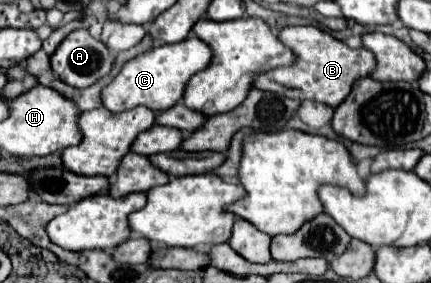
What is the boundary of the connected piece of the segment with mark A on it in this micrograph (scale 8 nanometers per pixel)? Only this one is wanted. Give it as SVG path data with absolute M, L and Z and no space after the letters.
M87 29L71 31L51 57L51 67L61 81L73 87L89 87L109 75L115 65L115 55L101 41L89 35Z

